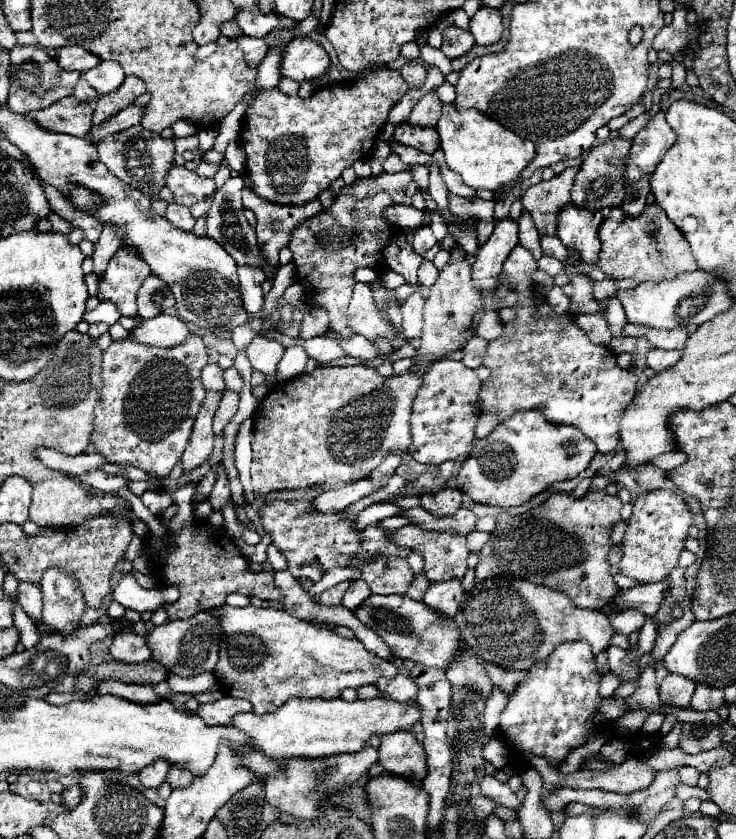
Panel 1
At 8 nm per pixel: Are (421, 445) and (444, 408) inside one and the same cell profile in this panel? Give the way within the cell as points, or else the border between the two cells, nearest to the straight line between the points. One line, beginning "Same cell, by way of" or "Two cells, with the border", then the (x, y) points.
Same cell, by way of (417, 422)

